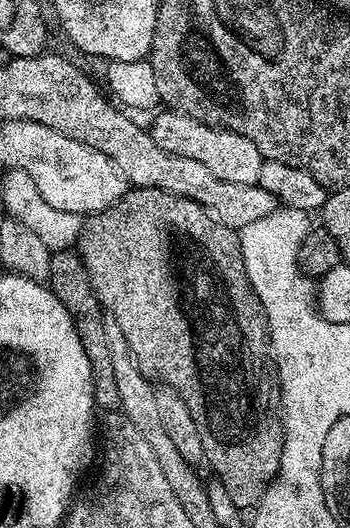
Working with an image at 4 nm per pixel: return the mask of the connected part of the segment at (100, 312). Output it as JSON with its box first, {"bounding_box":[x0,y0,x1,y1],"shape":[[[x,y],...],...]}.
{"bounding_box":[49,248,121,411],"shape":[[[74,248],[52,252],[49,287],[53,295],[57,295],[57,299],[61,299],[63,306],[71,312],[71,318],[75,321],[77,339],[81,339],[81,347],[85,347],[85,356],[89,359],[89,367],[93,371],[96,406],[103,411],[118,410],[121,399],[117,396],[117,382],[113,380],[113,363],[109,360],[109,335],[105,332],[108,318],[93,291],[91,280],[85,271],[85,263]]]}

